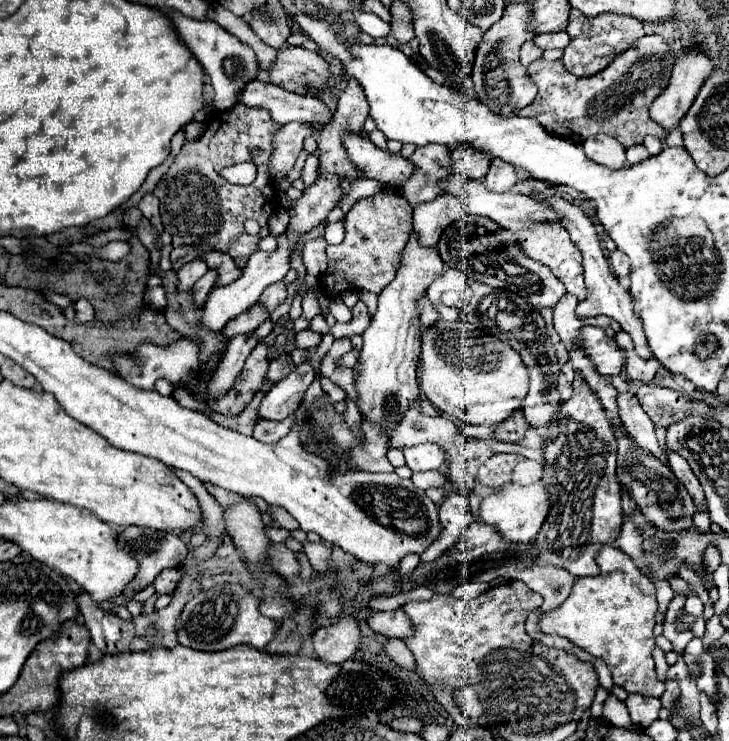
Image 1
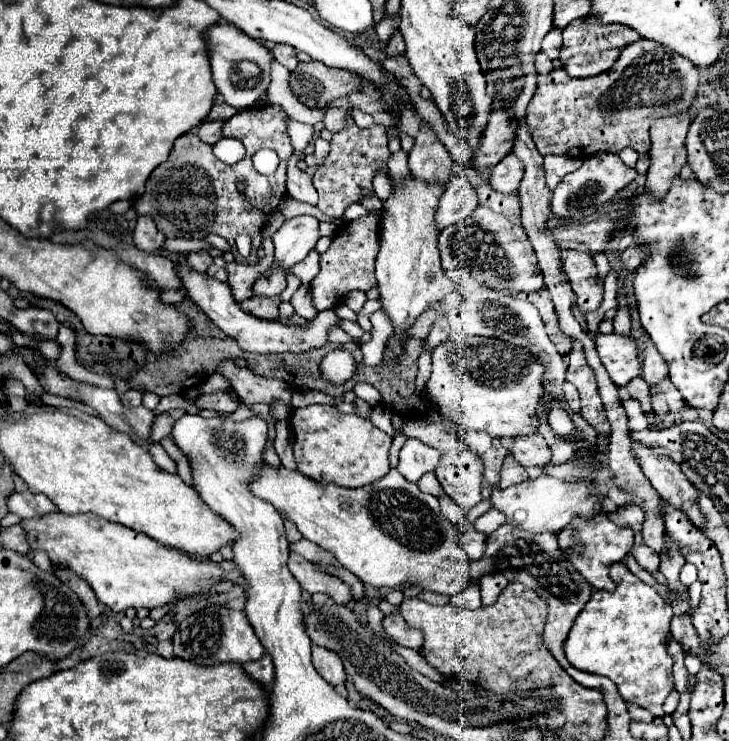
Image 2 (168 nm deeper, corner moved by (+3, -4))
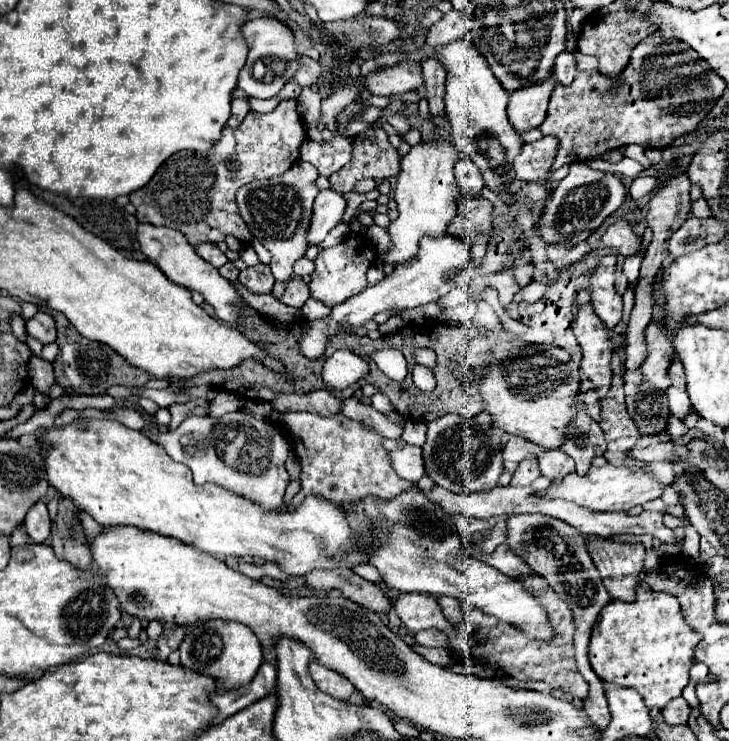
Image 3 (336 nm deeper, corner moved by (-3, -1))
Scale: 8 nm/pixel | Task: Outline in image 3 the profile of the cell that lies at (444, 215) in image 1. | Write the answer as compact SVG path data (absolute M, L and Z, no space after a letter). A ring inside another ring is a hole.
M470 157L458 159L454 165L454 173L456 173L456 181L458 181L462 197L466 197L466 199L480 197L484 181L482 181L482 175L480 175L478 167L474 165L474 161L470 161Z

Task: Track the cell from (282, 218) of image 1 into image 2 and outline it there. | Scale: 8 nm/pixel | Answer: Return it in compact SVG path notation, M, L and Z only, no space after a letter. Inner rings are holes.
M264 240L264 250L266 250L264 260L252 264L252 266L250 264L238 264L238 262L232 262L232 264L226 266L228 284L232 286L232 294L234 294L234 298L238 302L242 302L242 300L252 296L254 282L272 264L272 260L274 260L274 244L272 244L272 240Z

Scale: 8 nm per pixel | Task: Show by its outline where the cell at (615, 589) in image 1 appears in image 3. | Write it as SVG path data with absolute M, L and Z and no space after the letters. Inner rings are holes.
M640 583L636 601L626 603L612 599L600 611L598 623L590 635L588 659L602 681L636 689L648 709L664 709L666 703L680 697L682 689L688 685L696 643L698 633L686 625L678 599L670 593L652 591Z

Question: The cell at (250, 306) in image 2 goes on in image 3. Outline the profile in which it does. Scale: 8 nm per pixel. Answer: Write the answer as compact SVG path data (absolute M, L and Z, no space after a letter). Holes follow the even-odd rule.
M294 277L294 279L288 283L288 287L286 287L284 295L280 297L280 301L286 303L286 305L290 305L290 307L296 307L296 309L298 309L298 307L302 307L302 305L308 301L308 297L310 297L308 285L306 285L302 279Z

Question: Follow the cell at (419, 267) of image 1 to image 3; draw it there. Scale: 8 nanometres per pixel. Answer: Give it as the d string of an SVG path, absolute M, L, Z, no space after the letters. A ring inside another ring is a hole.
M422 141L402 157L402 171L398 175L394 199L398 205L398 219L390 221L388 233L392 247L384 251L382 261L392 267L414 259L420 249L420 239L426 237L444 237L448 223L458 213L458 183L454 179L454 163L458 155L450 143L444 141Z

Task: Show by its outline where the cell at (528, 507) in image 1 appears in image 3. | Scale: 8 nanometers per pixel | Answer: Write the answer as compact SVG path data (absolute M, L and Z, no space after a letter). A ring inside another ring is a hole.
M654 461L648 463L650 473L644 471L636 471L632 473L630 469L622 469L622 467L614 467L614 465L606 465L606 467L590 467L586 475L578 475L578 473L568 473L564 479L560 481L552 481L546 489L542 489L538 495L544 499L562 499L562 501L572 501L584 509L590 511L628 511L634 505L642 505L650 499L656 499L662 495L662 487L664 485L672 485L674 479L674 465L672 463L664 463L664 461Z

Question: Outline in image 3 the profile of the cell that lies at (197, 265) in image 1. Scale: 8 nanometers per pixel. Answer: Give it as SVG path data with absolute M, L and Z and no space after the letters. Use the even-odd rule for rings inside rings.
M202 243L202 245L196 245L196 253L204 259L204 261L208 261L210 265L214 265L214 267L222 267L228 259L226 259L226 255L214 245L214 243Z

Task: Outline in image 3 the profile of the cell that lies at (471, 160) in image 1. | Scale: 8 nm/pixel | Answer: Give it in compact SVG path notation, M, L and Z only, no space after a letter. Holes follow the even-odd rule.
M550 77L550 81L544 81L542 85L530 85L526 89L518 89L510 95L508 101L508 119L518 135L524 135L530 129L536 129L542 125L546 117L546 107L550 93L556 85L556 79Z

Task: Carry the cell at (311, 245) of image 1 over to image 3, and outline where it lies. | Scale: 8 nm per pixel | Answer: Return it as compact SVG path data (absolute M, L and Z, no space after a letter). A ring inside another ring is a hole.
M308 257L298 259L298 261L296 261L296 265L294 265L294 273L296 273L298 277L312 275L312 273L314 273L314 261L312 261L312 259L308 259Z

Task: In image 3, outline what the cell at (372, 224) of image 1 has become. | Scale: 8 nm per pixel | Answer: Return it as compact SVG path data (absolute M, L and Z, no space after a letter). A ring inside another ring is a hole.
M350 235L346 241L342 241L340 245L328 247L324 251L318 253L318 257L314 259L316 263L316 271L312 273L312 281L310 281L310 295L318 301L322 301L326 307L332 307L336 303L346 301L346 297L358 295L368 287L366 281L366 271L370 269L370 265L376 261L376 247L370 239L364 239L362 235Z

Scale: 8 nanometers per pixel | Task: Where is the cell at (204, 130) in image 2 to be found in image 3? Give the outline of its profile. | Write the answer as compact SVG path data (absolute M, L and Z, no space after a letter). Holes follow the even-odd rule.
M246 97L234 99L232 101L232 113L230 113L230 119L226 121L226 127L238 127L248 111L250 111L250 107L248 107L248 99Z

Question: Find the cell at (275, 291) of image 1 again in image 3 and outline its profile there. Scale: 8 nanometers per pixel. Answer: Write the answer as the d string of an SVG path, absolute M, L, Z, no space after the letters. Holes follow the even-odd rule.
M296 161L282 177L272 177L266 181L252 181L238 189L236 201L240 207L240 215L244 217L250 233L272 253L270 269L276 281L290 281L296 259L304 257L306 245L306 225L310 225L312 203L318 195L314 185L318 177L318 169L308 161Z

